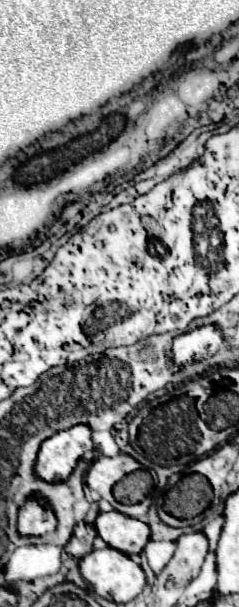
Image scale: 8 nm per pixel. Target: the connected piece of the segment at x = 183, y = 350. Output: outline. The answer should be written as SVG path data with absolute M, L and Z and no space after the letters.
M215 324L193 328L173 340L173 366L181 368L197 358L213 356L223 342L221 330Z

